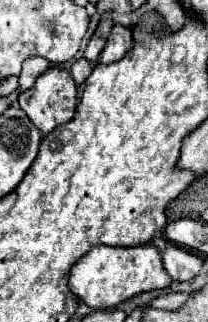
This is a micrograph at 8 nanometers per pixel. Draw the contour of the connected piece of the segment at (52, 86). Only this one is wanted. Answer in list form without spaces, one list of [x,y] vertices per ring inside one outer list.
[[[51,67],[47,69],[43,75],[37,77],[35,85],[31,89],[27,89],[25,93],[19,95],[19,105],[21,109],[27,113],[27,117],[35,123],[35,127],[41,131],[41,135],[45,137],[47,133],[51,133],[55,127],[67,123],[73,115],[75,115],[75,107],[77,107],[77,87],[73,83],[73,77],[67,69],[57,69]]]

